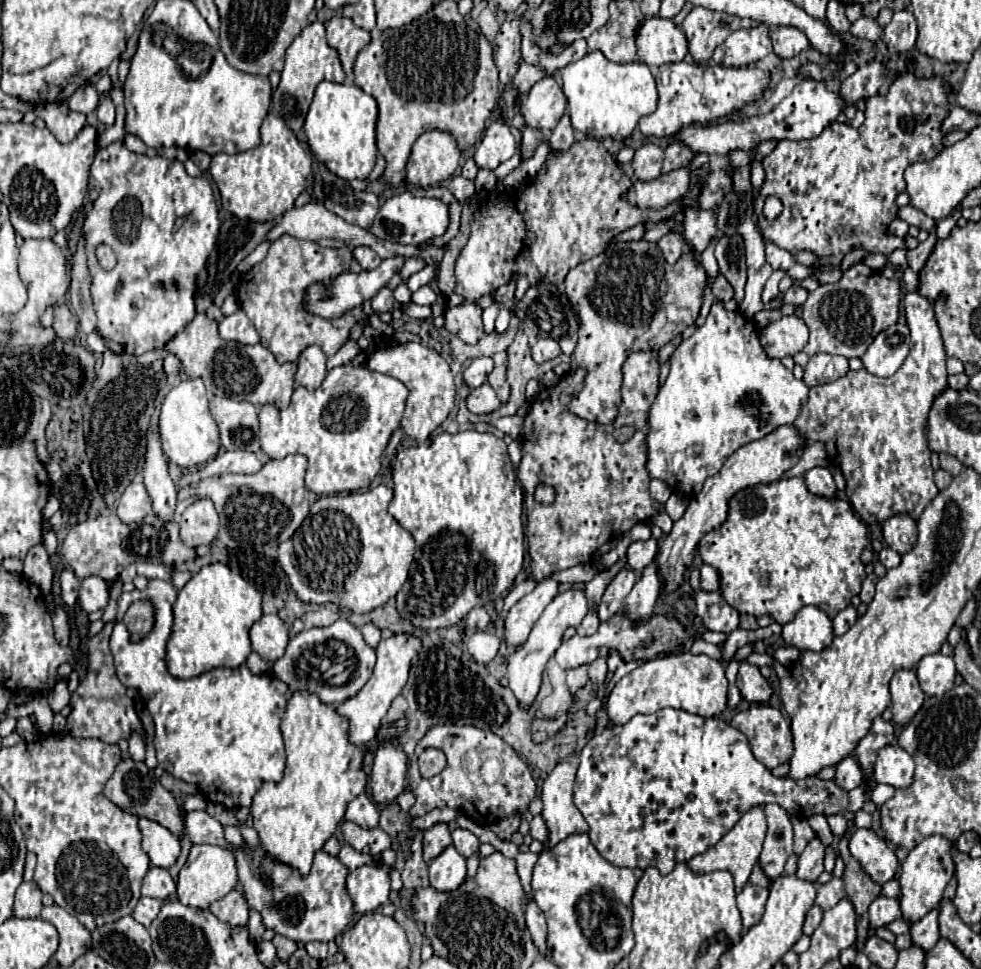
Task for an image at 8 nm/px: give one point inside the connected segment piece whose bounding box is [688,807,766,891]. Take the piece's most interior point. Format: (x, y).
(739, 849)

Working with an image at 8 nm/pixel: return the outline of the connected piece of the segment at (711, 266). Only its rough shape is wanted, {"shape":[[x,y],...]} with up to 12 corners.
{"shape":[[715,237],[699,255],[699,261],[712,285],[720,274],[714,256]]}

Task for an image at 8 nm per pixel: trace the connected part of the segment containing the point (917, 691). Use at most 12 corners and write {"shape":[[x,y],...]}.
{"shape":[[914,669],[890,681],[892,721],[906,725],[924,703]]}

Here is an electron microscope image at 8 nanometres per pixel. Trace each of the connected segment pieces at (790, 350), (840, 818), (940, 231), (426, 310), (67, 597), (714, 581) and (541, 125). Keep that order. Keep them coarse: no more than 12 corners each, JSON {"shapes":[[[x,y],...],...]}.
{"shapes":[[[796,315],[762,329],[768,357],[792,357],[806,347],[808,327]],[[830,815],[828,825],[838,839],[846,833],[844,815]],[[960,209],[936,225],[938,239],[950,237],[956,227]],[[395,301],[394,308],[414,319],[432,315],[431,307],[417,306],[413,301],[405,306]],[[64,569],[60,575],[62,599],[74,605],[78,599],[80,579],[74,571]],[[710,565],[700,567],[700,589],[720,589],[718,571]],[[554,77],[540,79],[522,103],[528,127],[552,131],[566,111]]]}

